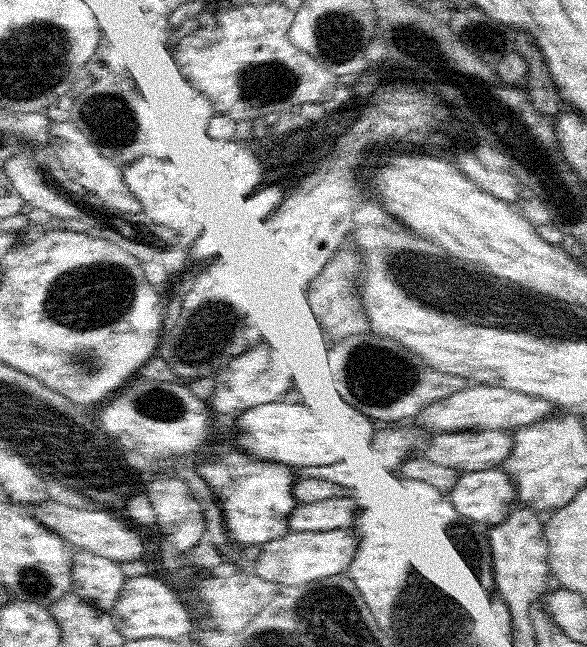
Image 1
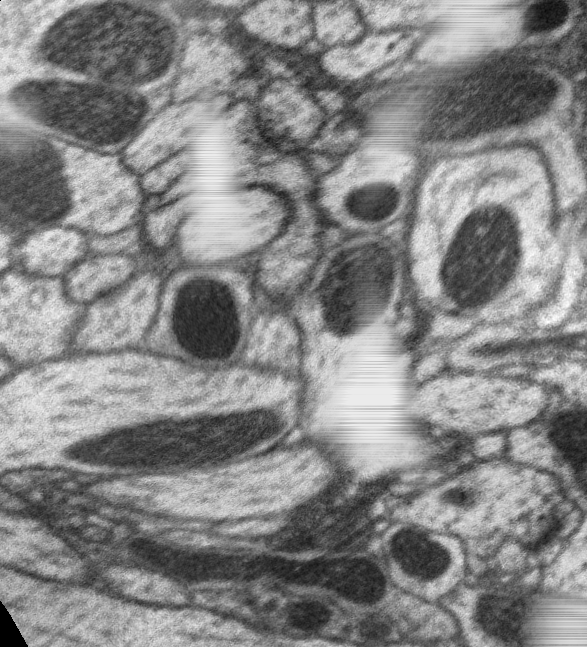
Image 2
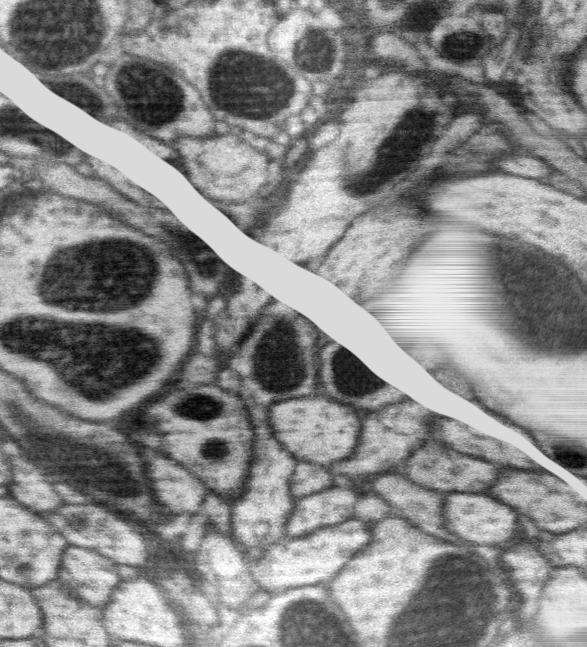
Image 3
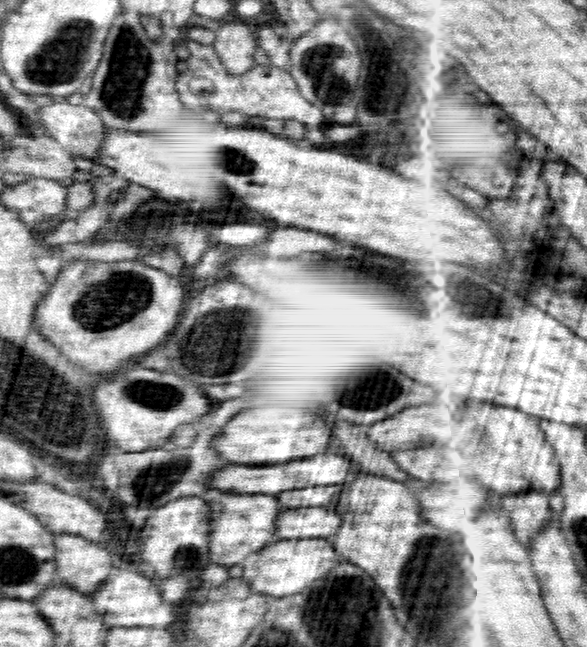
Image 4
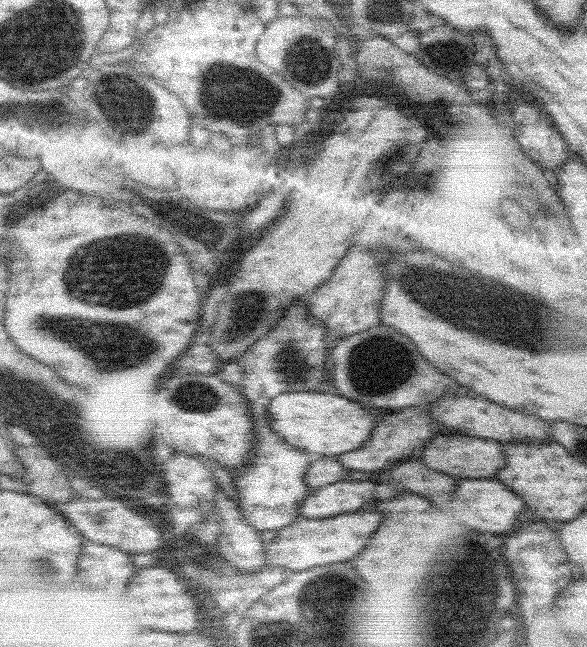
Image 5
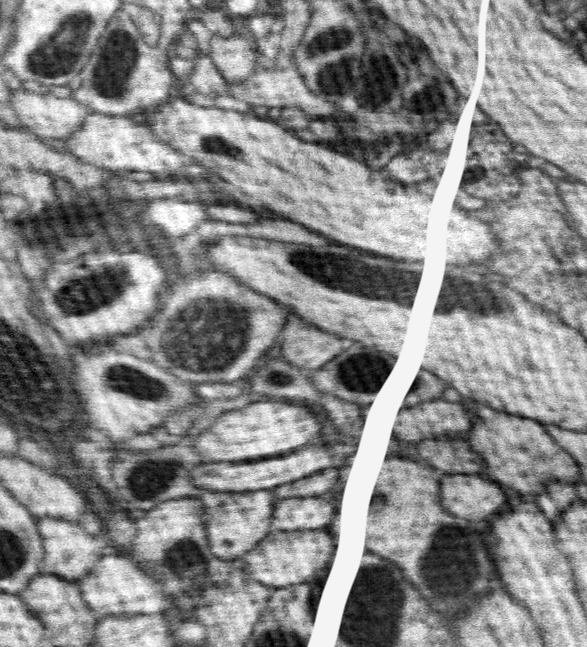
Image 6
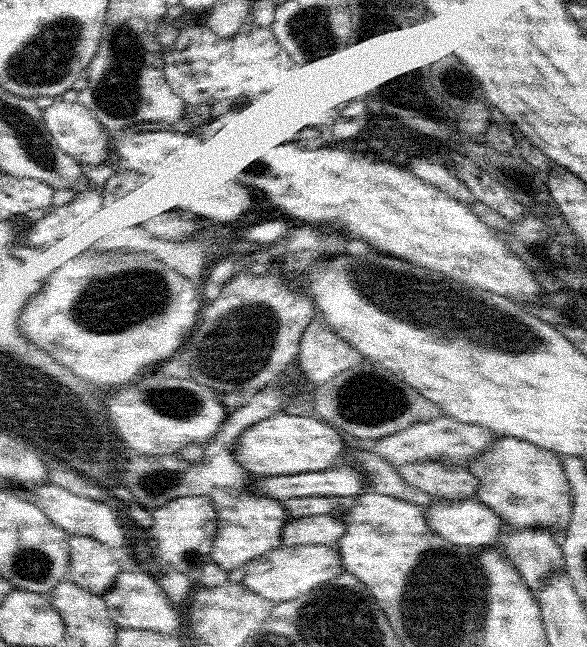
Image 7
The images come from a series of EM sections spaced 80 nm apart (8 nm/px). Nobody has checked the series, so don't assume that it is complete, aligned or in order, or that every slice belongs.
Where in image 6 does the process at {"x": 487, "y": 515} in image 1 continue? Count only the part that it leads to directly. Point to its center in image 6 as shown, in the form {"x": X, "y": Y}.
{"x": 471, "y": 498}

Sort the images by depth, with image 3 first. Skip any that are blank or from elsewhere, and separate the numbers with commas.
3, 5, 1, 2, 7, 4, 6

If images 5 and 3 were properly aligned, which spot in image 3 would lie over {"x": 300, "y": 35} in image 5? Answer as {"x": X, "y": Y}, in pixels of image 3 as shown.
{"x": 311, "y": 29}

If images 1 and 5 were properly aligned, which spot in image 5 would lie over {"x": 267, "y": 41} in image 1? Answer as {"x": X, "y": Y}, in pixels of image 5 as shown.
{"x": 238, "y": 52}

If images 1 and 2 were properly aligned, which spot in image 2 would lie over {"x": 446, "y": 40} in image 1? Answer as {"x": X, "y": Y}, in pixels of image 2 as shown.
{"x": 339, "y": 600}

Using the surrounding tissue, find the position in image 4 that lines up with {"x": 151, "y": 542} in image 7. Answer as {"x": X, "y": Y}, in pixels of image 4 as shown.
{"x": 146, "y": 539}

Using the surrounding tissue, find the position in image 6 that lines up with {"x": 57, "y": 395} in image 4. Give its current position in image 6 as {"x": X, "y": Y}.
{"x": 43, "y": 376}

